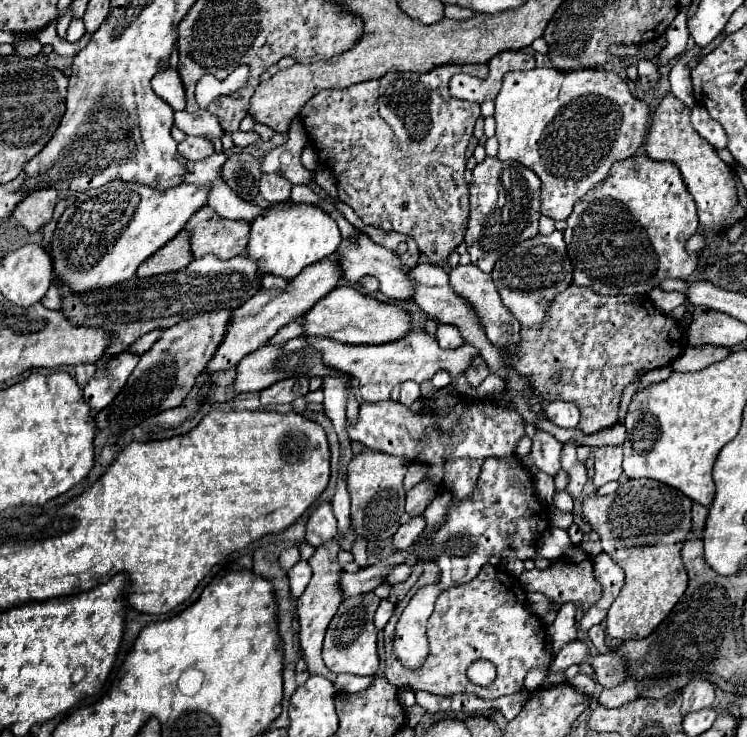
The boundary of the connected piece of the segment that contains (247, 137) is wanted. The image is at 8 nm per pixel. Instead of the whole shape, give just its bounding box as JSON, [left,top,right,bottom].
[231,131,259,147]

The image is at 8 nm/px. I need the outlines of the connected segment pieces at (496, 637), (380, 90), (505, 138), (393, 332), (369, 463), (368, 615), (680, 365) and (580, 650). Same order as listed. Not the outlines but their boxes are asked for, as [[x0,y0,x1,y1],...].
[[383,561,551,699],[301,65,489,263],[495,67,649,221],[303,285,411,345],[347,449,411,543],[323,593,381,675],[671,347,731,373],[543,639,591,687]]

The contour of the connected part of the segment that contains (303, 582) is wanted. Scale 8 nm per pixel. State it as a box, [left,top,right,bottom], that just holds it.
[289,561,311,599]

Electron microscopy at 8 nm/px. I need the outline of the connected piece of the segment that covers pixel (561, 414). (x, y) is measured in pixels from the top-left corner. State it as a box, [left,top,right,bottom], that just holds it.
[545,401,579,429]

